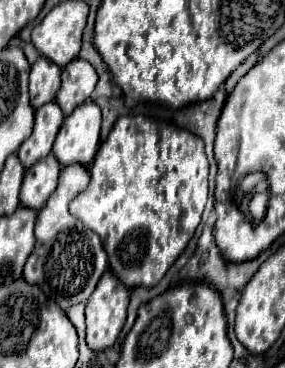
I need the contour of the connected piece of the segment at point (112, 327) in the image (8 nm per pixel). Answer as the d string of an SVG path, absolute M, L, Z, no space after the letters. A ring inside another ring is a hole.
M108 271L86 303L86 343L94 351L112 347L126 323L130 291Z

